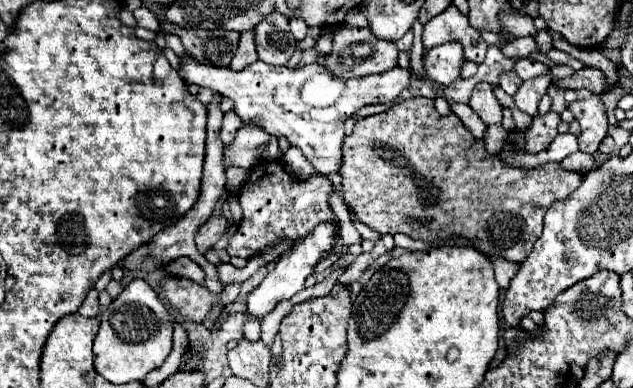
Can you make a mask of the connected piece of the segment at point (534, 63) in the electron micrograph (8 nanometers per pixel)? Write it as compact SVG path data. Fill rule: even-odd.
M520 58L520 60L516 60L516 64L514 64L514 72L516 72L522 80L536 78L536 76L544 74L544 70L548 70L548 66L542 64L542 62L538 62L538 60L532 60L532 58Z

